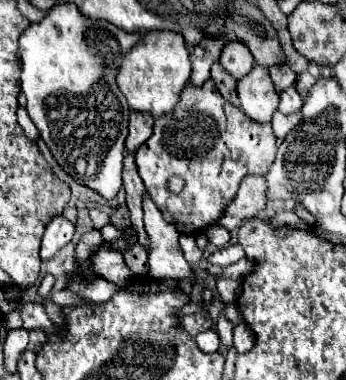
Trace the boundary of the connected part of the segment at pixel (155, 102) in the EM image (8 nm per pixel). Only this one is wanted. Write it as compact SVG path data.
M152 30L142 34L140 42L124 56L118 72L118 86L126 96L134 112L148 112L154 118L170 112L178 100L180 92L190 80L190 58L184 38L170 30Z

